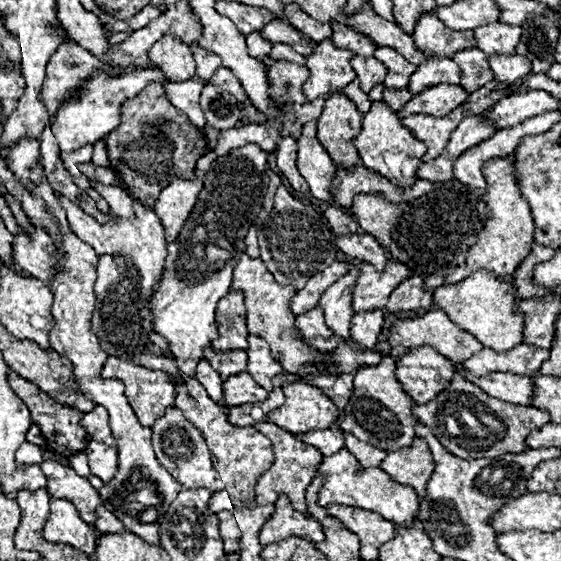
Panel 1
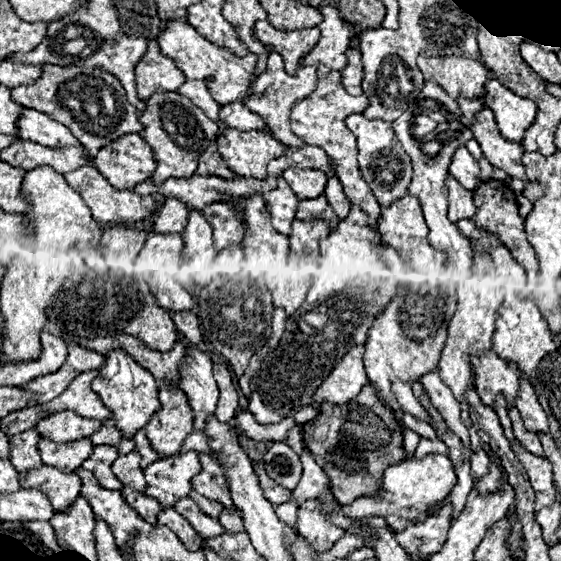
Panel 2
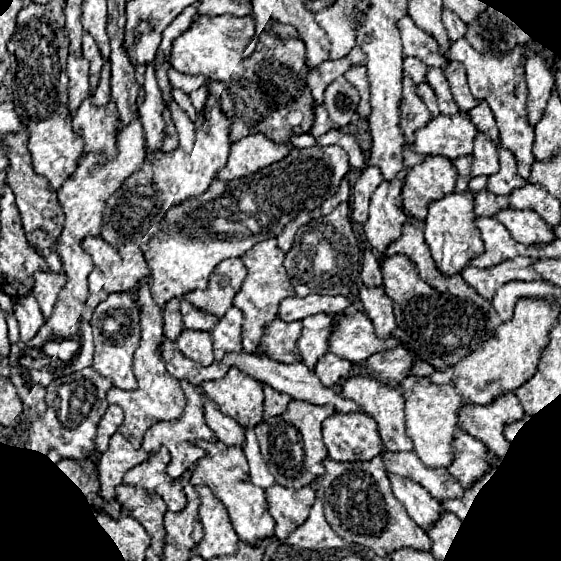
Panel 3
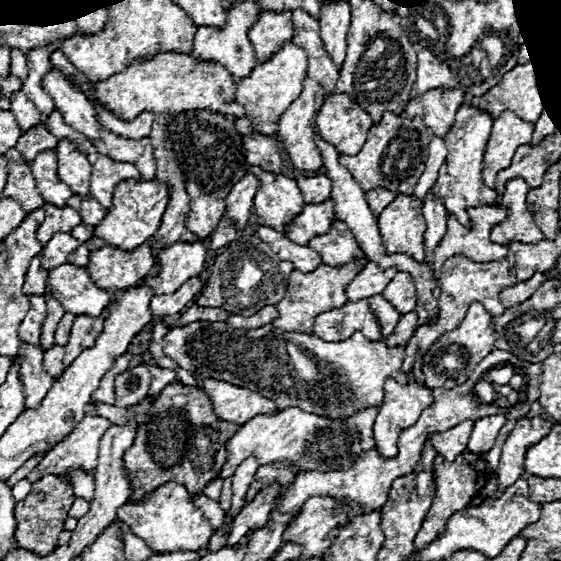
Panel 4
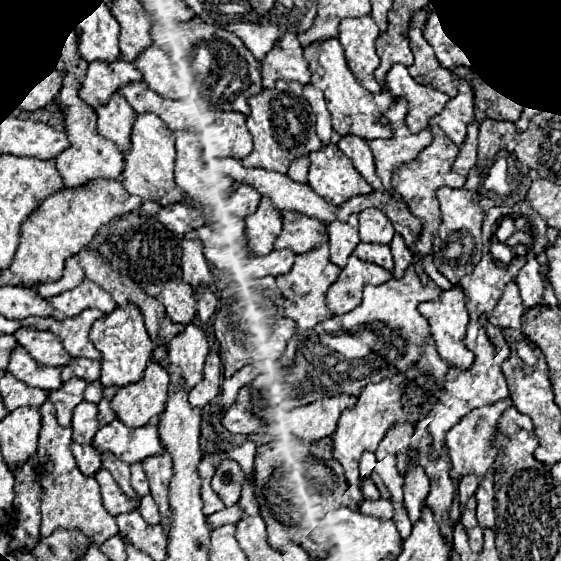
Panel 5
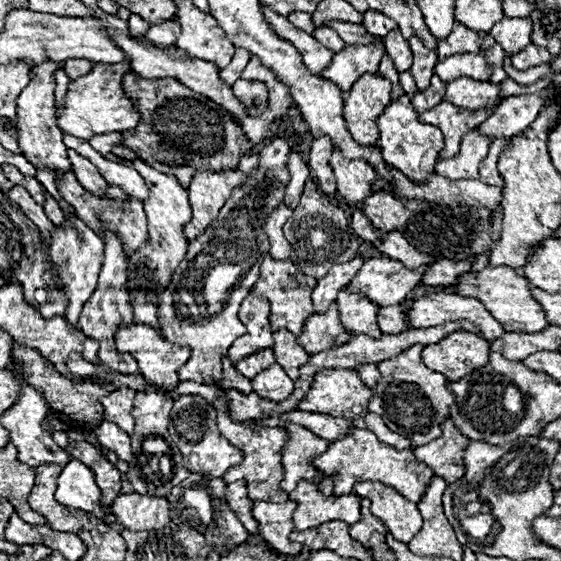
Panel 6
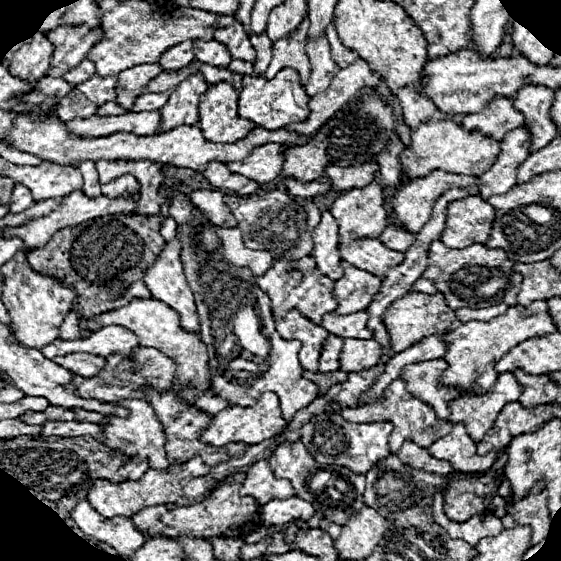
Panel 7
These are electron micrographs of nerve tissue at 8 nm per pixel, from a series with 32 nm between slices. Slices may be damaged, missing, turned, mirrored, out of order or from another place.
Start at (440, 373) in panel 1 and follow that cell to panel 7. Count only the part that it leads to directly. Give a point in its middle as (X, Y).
(470, 219)

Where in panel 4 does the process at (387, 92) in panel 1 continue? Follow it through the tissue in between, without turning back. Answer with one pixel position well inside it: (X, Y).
(92, 212)

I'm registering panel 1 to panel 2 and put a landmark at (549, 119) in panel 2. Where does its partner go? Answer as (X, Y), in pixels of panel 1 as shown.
(28, 526)

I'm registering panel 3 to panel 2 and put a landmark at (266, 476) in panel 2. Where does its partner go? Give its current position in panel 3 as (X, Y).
(361, 99)

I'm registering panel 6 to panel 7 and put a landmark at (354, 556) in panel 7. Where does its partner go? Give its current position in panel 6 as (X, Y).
(123, 518)

